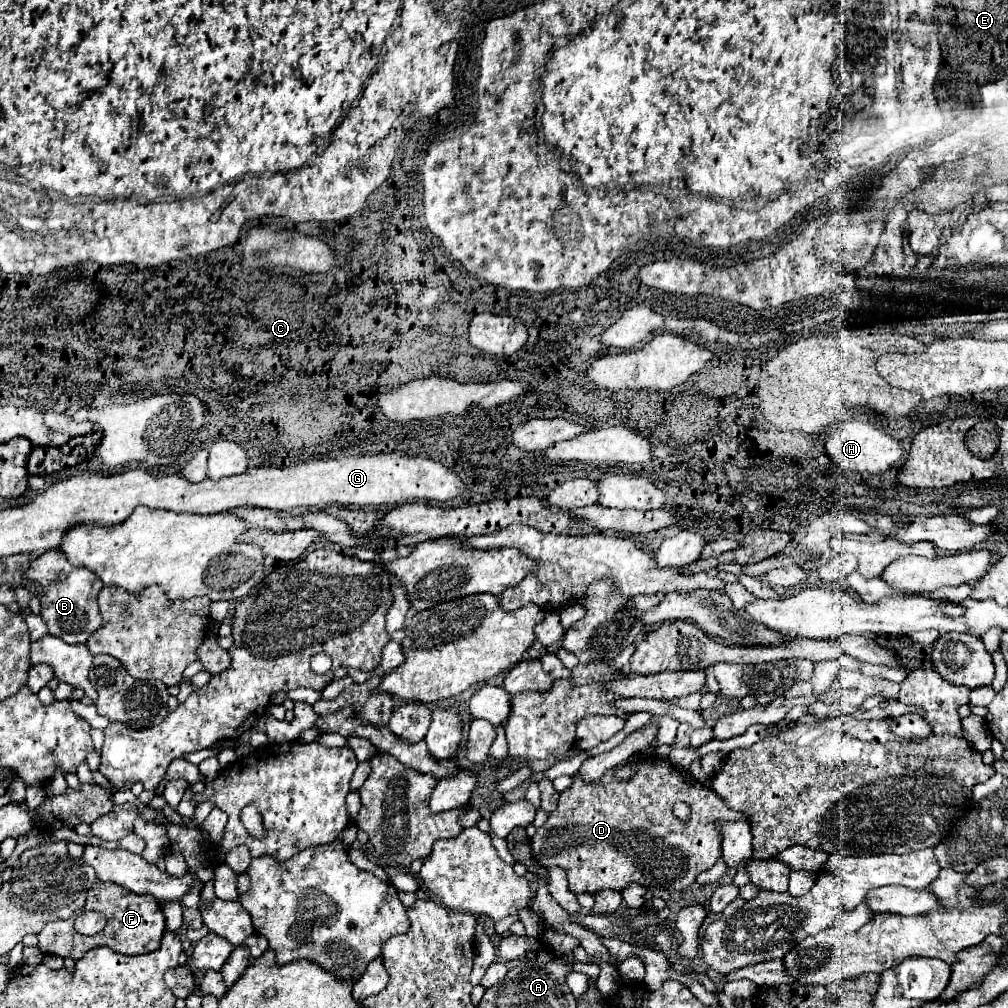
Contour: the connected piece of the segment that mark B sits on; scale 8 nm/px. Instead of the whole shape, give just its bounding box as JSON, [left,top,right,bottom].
[24,550,102,644]

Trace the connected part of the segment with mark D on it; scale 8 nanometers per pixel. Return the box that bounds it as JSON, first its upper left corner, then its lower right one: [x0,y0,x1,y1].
[530,760,744,892]

